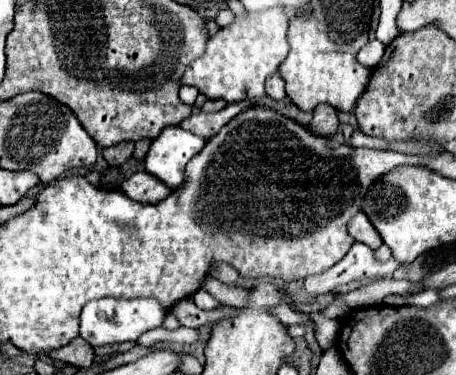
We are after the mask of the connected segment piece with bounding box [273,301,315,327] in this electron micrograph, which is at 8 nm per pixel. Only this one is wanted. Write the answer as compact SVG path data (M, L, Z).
M283 301L283 303L279 303L279 305L275 307L273 315L275 315L275 317L277 317L284 325L295 325L295 323L303 325L303 323L309 323L311 327L315 327L315 325L313 325L313 321L311 321L307 315L295 313L295 311L285 303L285 301Z

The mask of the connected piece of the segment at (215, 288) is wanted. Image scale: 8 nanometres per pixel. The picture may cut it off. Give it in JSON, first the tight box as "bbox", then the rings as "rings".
{"bbox":[201,275,249,307],"rings":[[[207,275],[201,283],[201,289],[209,291],[219,303],[223,305],[229,305],[229,307],[243,307],[247,303],[247,297],[249,297],[249,291],[243,289],[243,287],[237,287],[237,285],[225,285],[221,281],[217,281],[215,277]]]}

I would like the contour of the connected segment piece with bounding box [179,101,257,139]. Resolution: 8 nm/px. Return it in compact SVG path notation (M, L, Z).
M239 101L239 103L227 105L219 113L201 113L201 111L197 111L191 117L187 117L185 121L181 121L179 127L187 129L187 131L191 131L191 133L195 133L203 139L211 139L221 131L223 125L227 125L231 119L235 119L239 113L243 113L251 107L257 107L257 105L251 103L251 101Z

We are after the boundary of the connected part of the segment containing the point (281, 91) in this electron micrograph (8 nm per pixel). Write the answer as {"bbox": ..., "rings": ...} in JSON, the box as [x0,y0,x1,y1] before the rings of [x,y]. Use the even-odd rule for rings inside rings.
{"bbox":[265,73,287,101],"rings":[[[275,73],[275,77],[269,77],[265,87],[267,87],[267,95],[269,95],[273,101],[281,101],[281,99],[287,97],[287,93],[285,93],[285,83],[283,83],[283,79],[279,77],[279,73]]]}

